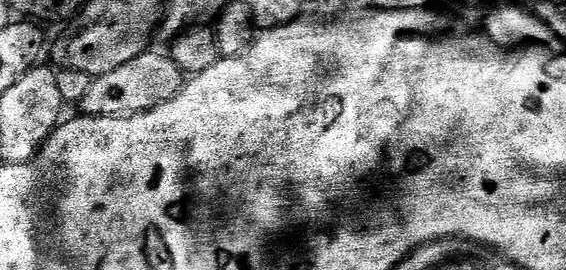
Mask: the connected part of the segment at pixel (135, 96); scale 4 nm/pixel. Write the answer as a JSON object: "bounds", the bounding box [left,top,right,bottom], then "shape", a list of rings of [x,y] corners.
{"bounds":[78,49,186,118],"shape":[[[159,49],[143,50],[138,56],[134,56],[134,60],[129,60],[119,68],[95,75],[90,88],[78,103],[79,113],[89,118],[94,116],[127,118],[129,114],[158,108],[158,104],[166,104],[166,100],[178,96],[178,92],[185,84],[186,75],[182,72],[182,68],[178,68],[178,64],[174,64],[171,53],[159,54],[156,50]]]}

